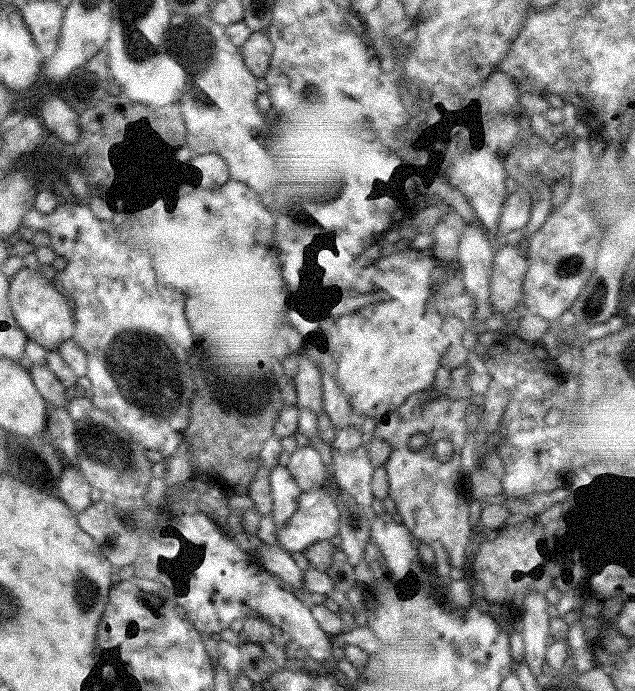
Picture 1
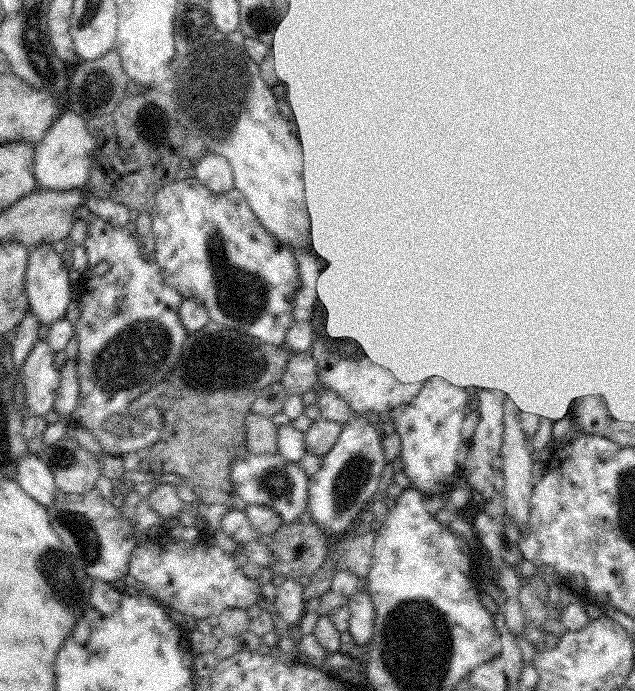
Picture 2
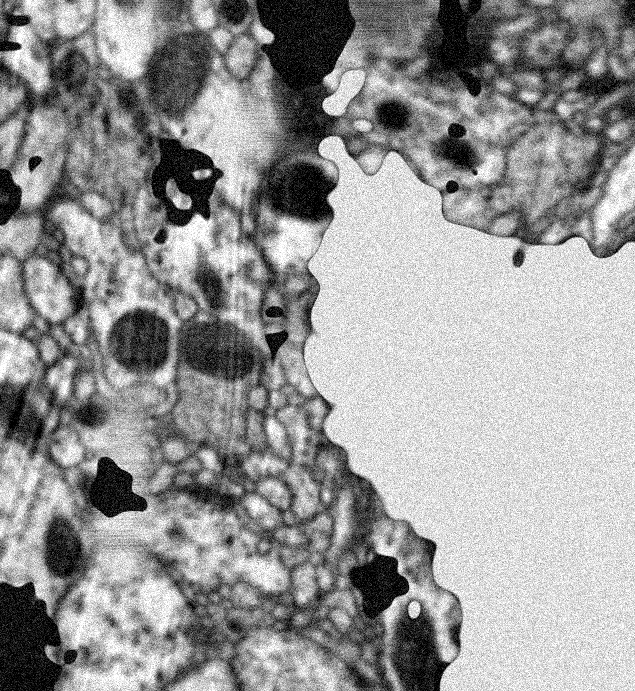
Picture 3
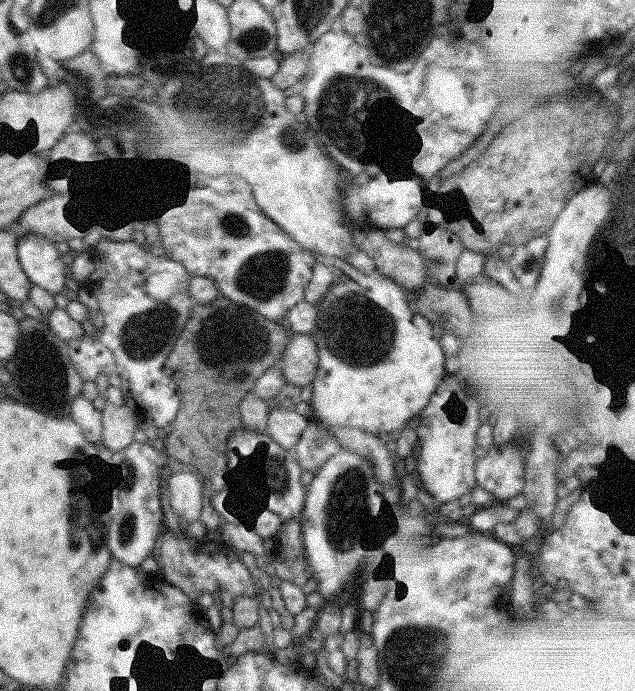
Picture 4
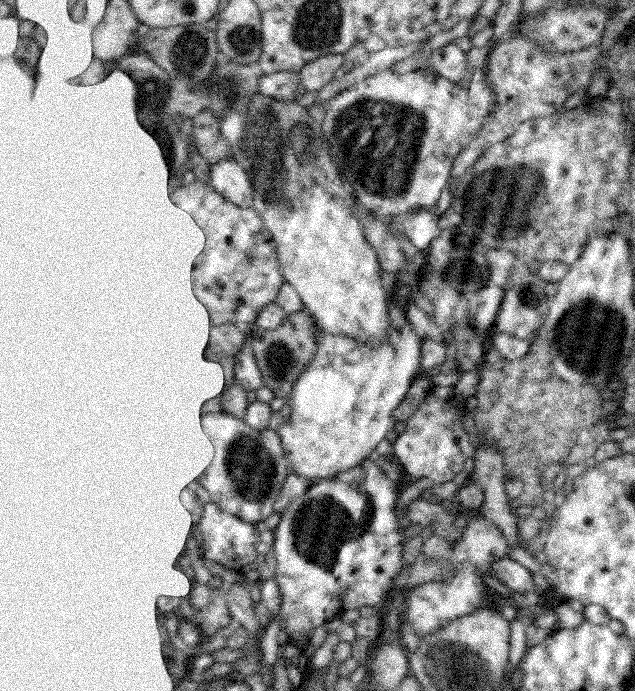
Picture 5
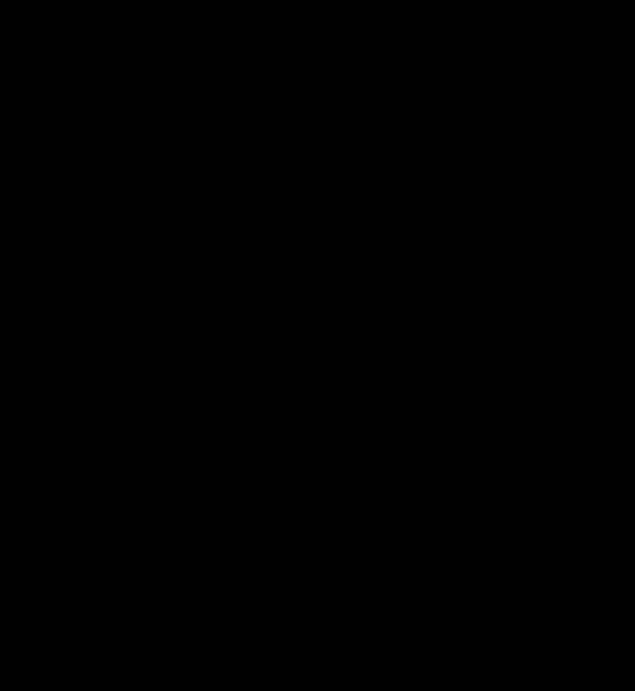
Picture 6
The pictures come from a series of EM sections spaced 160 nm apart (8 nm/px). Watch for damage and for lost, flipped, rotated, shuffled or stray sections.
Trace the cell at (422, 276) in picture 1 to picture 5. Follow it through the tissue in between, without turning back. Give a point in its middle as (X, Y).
(346, 404)

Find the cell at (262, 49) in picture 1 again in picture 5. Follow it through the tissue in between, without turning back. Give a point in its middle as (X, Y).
(319, 74)

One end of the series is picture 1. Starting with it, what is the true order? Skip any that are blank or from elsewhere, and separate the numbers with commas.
1, 3, 2, 4, 5

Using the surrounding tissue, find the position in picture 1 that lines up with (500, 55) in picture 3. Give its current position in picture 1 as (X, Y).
(491, 52)

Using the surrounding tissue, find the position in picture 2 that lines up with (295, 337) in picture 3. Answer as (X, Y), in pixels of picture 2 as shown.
(320, 345)

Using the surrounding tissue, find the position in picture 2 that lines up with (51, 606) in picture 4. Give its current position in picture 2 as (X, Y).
(26, 616)

